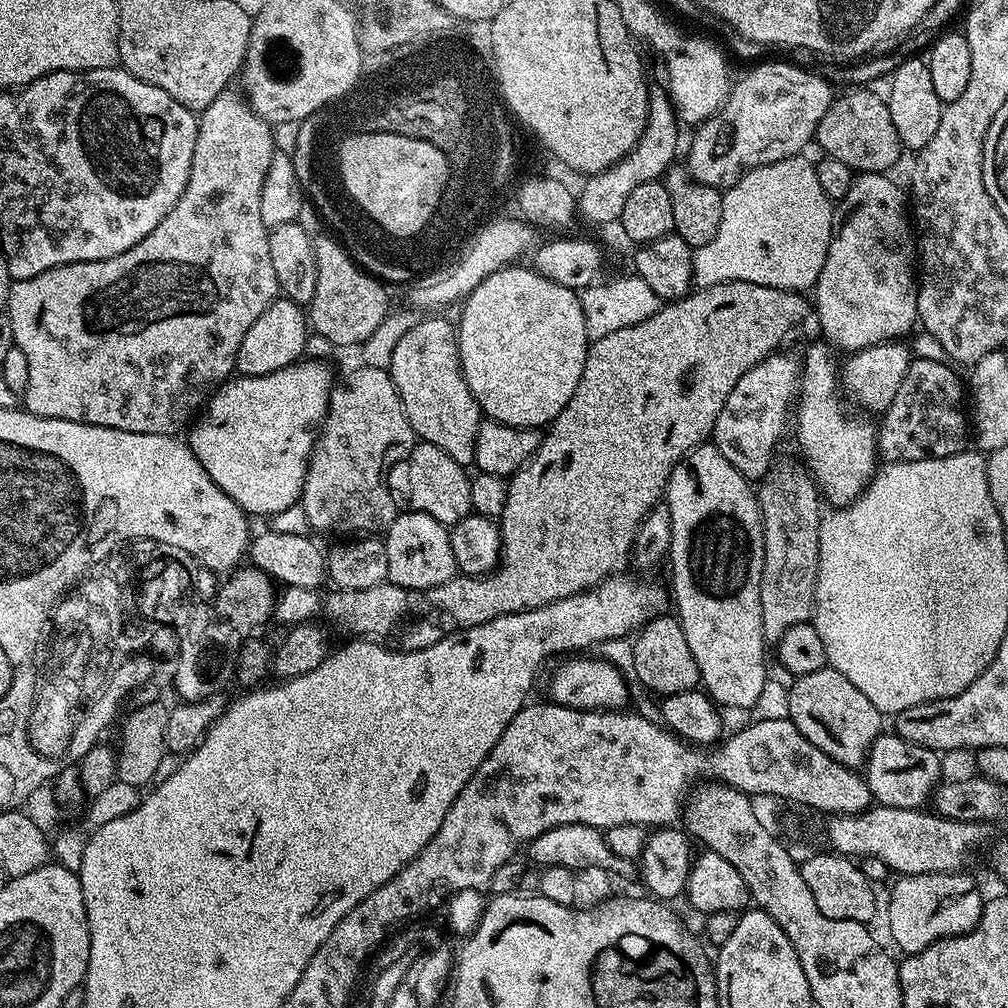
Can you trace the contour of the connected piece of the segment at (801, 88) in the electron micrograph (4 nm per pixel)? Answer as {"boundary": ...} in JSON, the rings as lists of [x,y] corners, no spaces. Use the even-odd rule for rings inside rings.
{"boundary":[[[760,64],[750,69],[737,84],[735,81],[731,85],[721,108],[693,131],[696,133],[688,144],[686,161],[688,175],[711,188],[727,190],[741,180],[746,172],[758,166],[801,155],[804,147],[813,143],[818,122],[822,122],[822,114],[830,110],[834,99],[833,85],[829,77],[824,76],[807,72],[796,64]]]}

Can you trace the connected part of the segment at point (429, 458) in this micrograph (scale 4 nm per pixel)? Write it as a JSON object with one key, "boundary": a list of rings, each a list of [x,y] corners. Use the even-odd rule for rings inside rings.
{"boundary":[[[417,442],[407,449],[408,457],[391,465],[386,476],[388,491],[397,505],[409,512],[430,514],[446,526],[456,524],[472,512],[470,502],[470,476],[465,465],[454,462],[450,454],[438,450],[438,446]]]}

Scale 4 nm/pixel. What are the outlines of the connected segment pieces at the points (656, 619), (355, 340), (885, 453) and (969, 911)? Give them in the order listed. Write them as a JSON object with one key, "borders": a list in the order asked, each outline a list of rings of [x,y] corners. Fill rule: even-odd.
{"borders":[[[[675,615],[653,616],[635,633],[633,652],[635,679],[657,697],[691,692],[700,684],[698,662],[694,662],[694,654],[690,654],[686,634],[682,634],[682,626]]],[[[329,234],[315,237],[314,262],[318,262],[318,290],[306,308],[311,331],[340,348],[366,343],[388,316],[388,292],[384,289],[387,287],[364,271],[344,245]]],[[[915,357],[898,386],[892,402],[881,415],[877,429],[877,453],[885,463],[904,463],[906,461],[924,461],[934,458],[950,457],[965,449],[968,442],[968,416],[965,401],[966,394],[957,376],[945,361],[932,361]]],[[[931,872],[917,876],[900,876],[897,881],[892,888],[892,893],[888,896],[886,918],[888,932],[892,935],[893,942],[901,948],[901,953],[911,954],[926,950],[926,946],[930,946],[934,942],[969,932],[980,921],[985,901],[980,900],[978,893],[972,892],[975,890],[976,884],[964,872]]]]}

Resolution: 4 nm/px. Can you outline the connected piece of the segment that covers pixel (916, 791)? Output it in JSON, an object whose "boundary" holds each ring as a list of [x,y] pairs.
{"boundary":[[[881,734],[870,746],[862,775],[870,786],[873,801],[879,807],[898,810],[923,809],[927,805],[924,803],[933,799],[941,783],[940,760],[941,757],[937,753],[914,742],[906,742],[901,736]]]}

